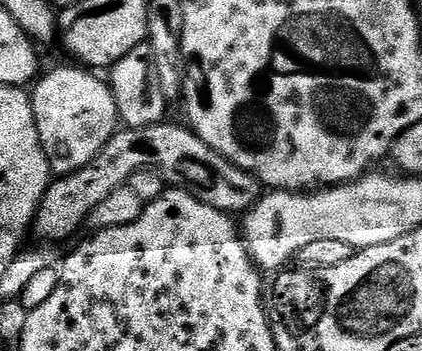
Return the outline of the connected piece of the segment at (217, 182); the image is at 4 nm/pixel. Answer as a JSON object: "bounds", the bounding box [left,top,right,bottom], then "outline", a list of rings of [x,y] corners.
{"bounds":[32,123,263,243],"outline":[[[162,123],[142,129],[118,128],[110,141],[101,148],[99,155],[95,155],[95,159],[91,159],[91,163],[87,163],[87,167],[79,167],[79,171],[66,173],[50,180],[33,220],[32,236],[37,236],[41,240],[38,242],[41,243],[71,240],[80,231],[81,224],[84,226],[88,222],[95,207],[99,207],[99,203],[103,203],[103,199],[108,199],[111,191],[119,191],[119,187],[126,184],[129,176],[137,169],[153,169],[165,180],[166,186],[187,191],[195,199],[207,203],[207,207],[215,207],[230,215],[244,215],[261,200],[263,196],[261,182],[256,181],[247,171],[243,171],[232,165],[227,159],[223,159],[223,155],[219,155],[211,147],[207,147],[207,143],[203,143],[203,139],[199,139],[192,128],[186,127],[184,124],[182,124],[183,126],[169,124]]]}

